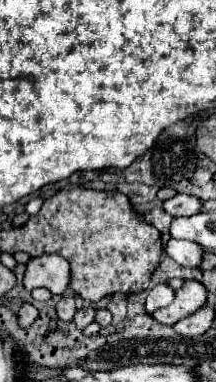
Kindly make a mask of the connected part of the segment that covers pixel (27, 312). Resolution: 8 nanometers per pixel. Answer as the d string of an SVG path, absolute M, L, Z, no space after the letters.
M25 303L25 305L21 307L21 311L19 311L19 325L21 325L21 327L29 327L35 319L37 319L37 309L35 309L33 305Z

